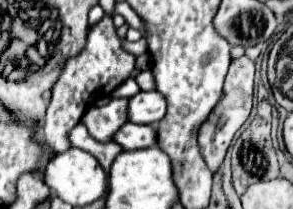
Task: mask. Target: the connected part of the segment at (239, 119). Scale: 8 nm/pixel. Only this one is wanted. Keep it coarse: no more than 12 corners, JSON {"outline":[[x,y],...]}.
{"outline":[[231,60],[223,94],[199,128],[215,174],[253,106],[255,62]]}

